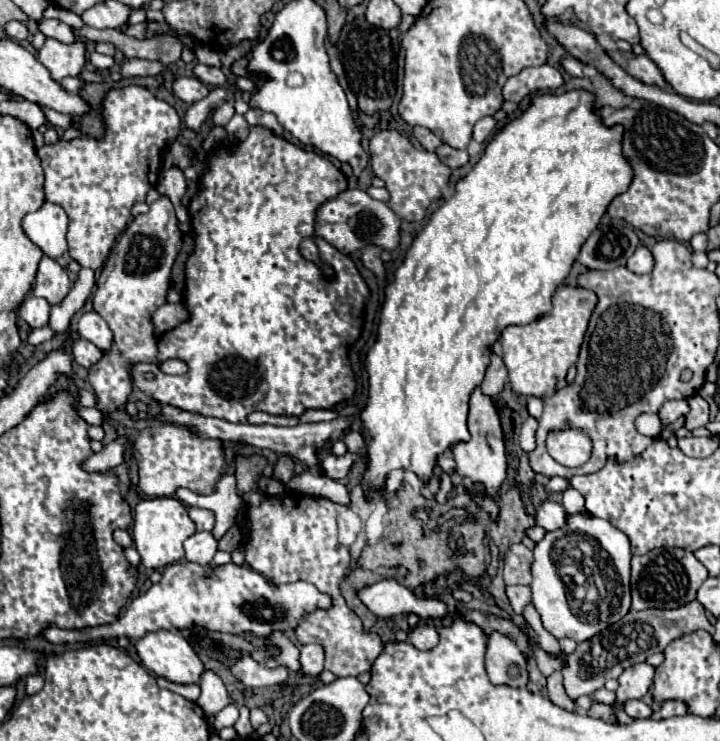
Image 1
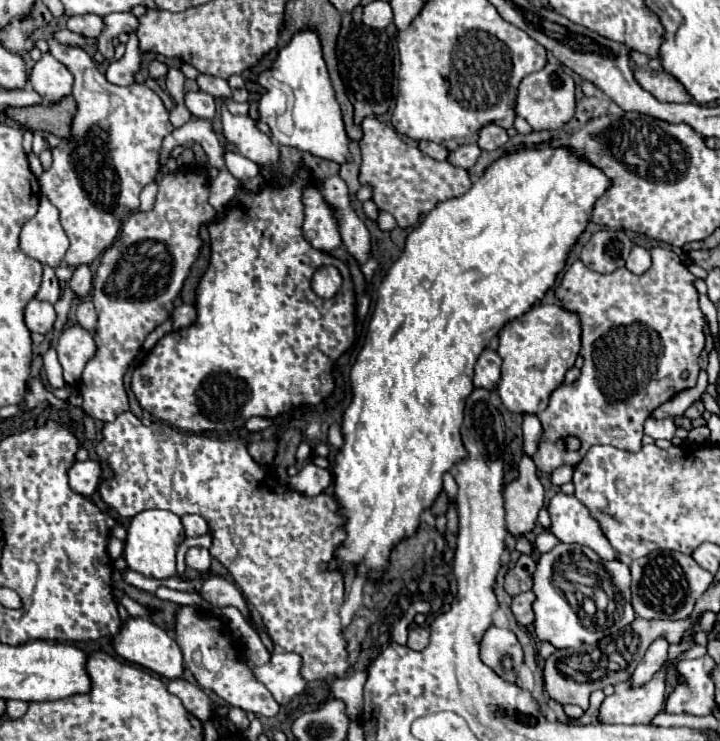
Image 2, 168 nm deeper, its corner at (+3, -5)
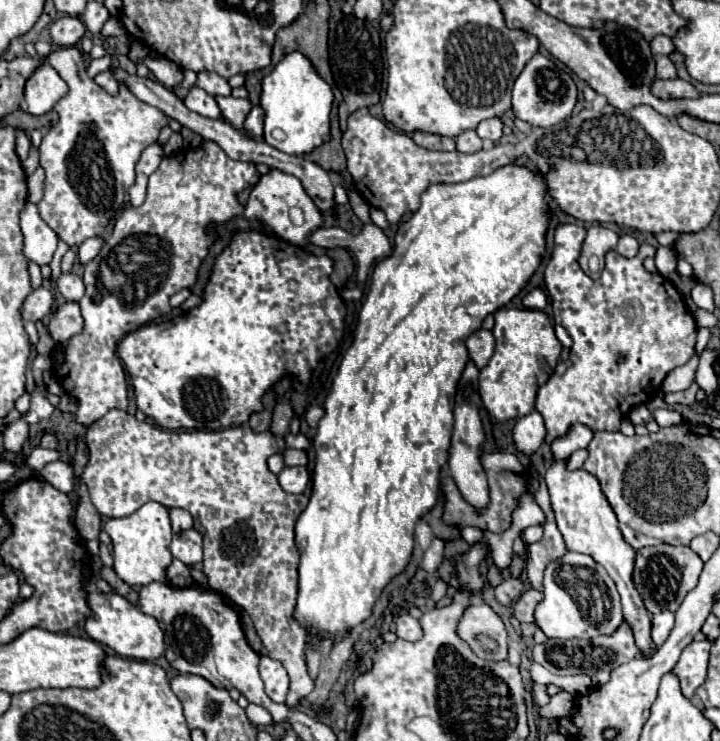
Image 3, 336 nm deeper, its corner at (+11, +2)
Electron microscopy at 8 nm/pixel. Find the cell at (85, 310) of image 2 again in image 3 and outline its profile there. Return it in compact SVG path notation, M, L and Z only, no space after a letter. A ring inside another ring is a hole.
M61 274L59 282L57 282L57 290L61 292L61 296L67 300L67 302L79 302L81 296L85 294L85 286L83 286L83 280L77 276L77 274Z

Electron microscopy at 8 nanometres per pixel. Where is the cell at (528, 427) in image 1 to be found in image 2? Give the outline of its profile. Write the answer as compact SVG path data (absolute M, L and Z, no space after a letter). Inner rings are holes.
M523 455L519 463L519 477L503 487L507 531L515 537L533 531L537 523L537 513L545 505L545 491L537 477L537 467L533 459Z

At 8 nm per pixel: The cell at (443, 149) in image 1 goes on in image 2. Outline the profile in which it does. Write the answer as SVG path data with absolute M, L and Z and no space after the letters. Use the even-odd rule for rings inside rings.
M471 143L471 145L461 145L457 147L455 151L451 151L449 155L449 163L457 165L457 167L463 167L463 169L471 169L479 157L481 149L477 143Z

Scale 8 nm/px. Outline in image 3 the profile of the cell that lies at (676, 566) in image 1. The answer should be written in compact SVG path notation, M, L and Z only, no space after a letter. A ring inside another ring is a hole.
M671 544L647 546L637 550L633 584L637 592L641 592L641 600L645 600L645 608L649 614L657 614L663 610L675 612L683 602L685 594L697 586L701 570L703 570L703 562L689 546L671 546Z

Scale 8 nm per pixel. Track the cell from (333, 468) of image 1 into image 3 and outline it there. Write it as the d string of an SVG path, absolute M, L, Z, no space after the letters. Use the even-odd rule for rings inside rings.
M293 466L293 468L283 468L279 472L279 484L285 492L291 492L291 494L301 494L305 492L307 484L309 484L309 472L307 468L303 466Z

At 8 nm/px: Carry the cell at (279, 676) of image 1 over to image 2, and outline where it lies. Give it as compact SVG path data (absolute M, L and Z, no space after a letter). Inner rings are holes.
M275 653L269 663L255 667L253 673L257 679L271 691L279 705L289 703L291 697L299 695L305 689L305 679L301 679L301 657L297 653Z

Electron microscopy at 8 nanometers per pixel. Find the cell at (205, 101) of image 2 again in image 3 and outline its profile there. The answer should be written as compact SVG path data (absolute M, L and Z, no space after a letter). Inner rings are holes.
M193 86L193 88L187 92L187 96L183 98L183 104L185 104L189 110L201 114L201 116L207 116L207 118L221 118L219 106L217 106L215 98L213 98L211 94L207 94L205 90L197 88L197 86Z

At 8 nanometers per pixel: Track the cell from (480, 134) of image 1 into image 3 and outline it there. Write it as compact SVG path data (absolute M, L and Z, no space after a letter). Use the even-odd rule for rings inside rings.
M489 118L489 120L483 120L479 126L477 126L477 134L481 136L481 140L485 142L499 142L503 138L503 122L499 118Z

